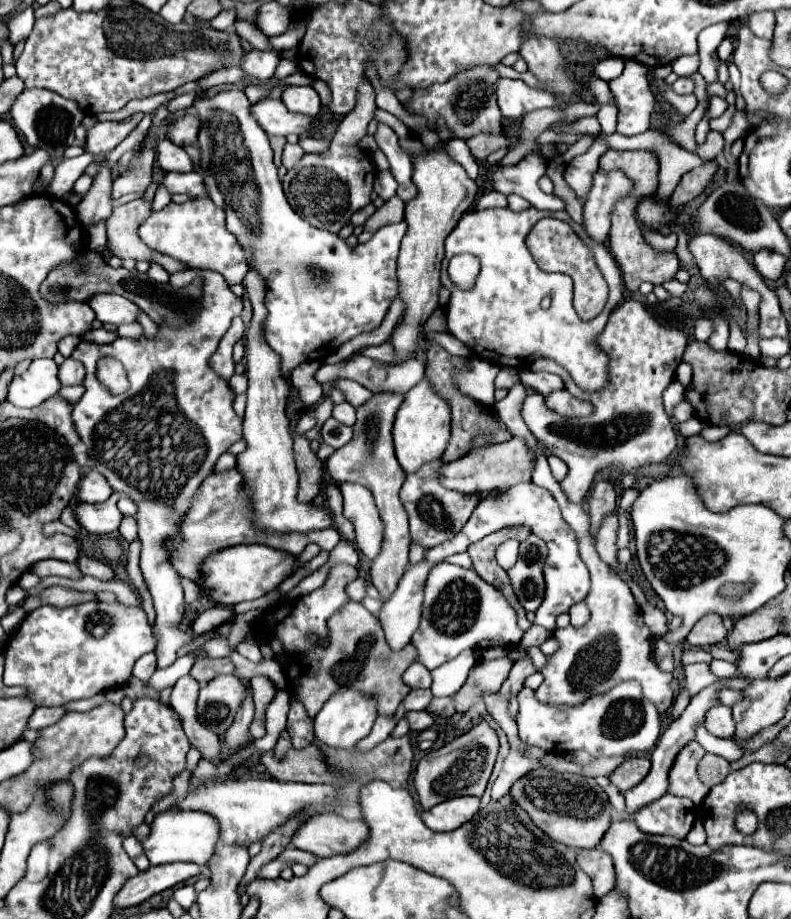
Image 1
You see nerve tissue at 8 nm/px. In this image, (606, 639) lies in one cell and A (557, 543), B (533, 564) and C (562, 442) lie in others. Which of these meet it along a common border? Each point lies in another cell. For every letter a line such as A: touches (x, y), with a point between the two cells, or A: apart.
A: touches (571, 531)
B: apart
C: touches (568, 498)

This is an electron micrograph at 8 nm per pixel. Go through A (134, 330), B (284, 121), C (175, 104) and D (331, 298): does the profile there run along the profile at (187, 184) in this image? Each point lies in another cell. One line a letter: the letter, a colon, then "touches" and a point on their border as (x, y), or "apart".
A: apart
B: apart
C: apart
D: touches (204, 183)

